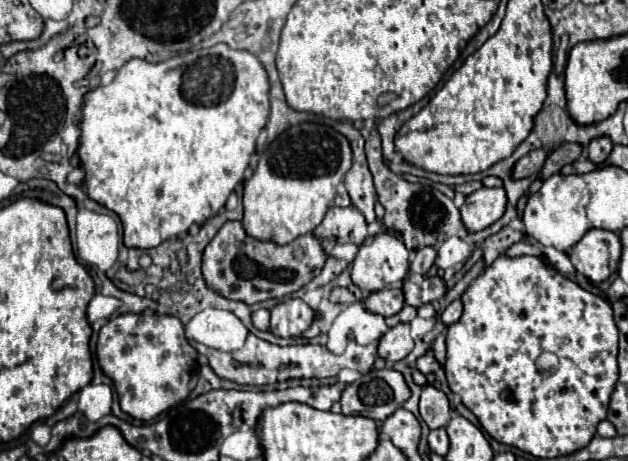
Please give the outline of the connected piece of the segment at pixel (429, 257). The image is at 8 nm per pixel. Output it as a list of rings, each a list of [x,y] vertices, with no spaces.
[[[421,247],[415,251],[411,263],[409,263],[409,271],[417,273],[417,275],[427,275],[427,271],[431,269],[431,265],[435,263],[435,249],[433,247]]]

